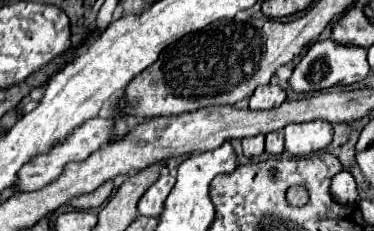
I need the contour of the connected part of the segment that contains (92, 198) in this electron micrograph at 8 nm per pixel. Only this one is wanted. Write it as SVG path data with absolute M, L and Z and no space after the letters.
M108 181L104 185L100 185L98 189L94 189L92 193L86 193L86 195L80 195L80 197L74 197L70 203L72 207L76 209L96 209L100 205L104 205L104 201L108 201L108 197L112 195L112 189L114 189L114 181Z

